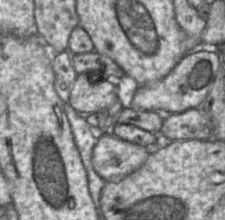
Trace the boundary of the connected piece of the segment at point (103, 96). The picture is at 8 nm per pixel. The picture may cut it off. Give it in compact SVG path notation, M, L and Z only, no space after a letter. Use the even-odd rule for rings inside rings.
M80 73L72 84L67 103L81 115L101 112L117 100L116 81L93 78L90 74Z

